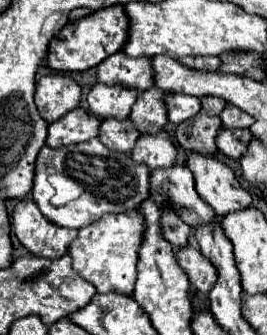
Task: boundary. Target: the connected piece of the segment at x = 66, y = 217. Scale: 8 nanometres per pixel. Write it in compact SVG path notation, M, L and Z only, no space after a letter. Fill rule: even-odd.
M90 139L90 141L78 143L78 145L60 147L60 149L52 149L52 147L46 145L38 153L32 197L34 197L36 205L40 207L42 215L48 221L52 221L54 225L60 225L60 227L80 229L84 225L94 223L104 213L128 213L128 211L134 211L144 199L150 197L148 179L150 179L150 171L144 165L136 165L130 159L130 155L126 155L126 153L116 153L116 151L106 149L98 139ZM46 159L52 159L52 165L48 165ZM54 171L74 177L78 183L82 183L88 189L80 195L80 199L72 201L70 205L54 207L50 203L50 197L52 197L54 189L48 183L48 175L54 173Z

